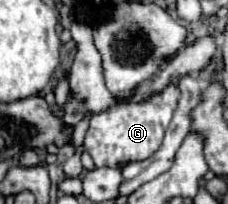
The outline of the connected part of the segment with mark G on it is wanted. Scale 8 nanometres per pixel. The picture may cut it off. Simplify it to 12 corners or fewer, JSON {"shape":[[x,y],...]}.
{"shape":[[171,84],[95,114],[85,150],[121,170],[157,152],[177,108]]}

